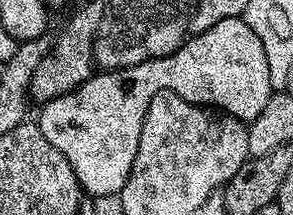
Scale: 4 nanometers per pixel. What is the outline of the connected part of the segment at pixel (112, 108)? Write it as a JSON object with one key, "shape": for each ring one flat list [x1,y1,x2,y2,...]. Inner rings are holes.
{"shape":[[244,17,224,18,201,34,186,38,178,50,167,56,149,58,122,70,94,73,69,94,44,103,35,121,43,136,63,152,86,195,117,196,135,164,139,132,143,132,149,102,160,90,174,90,181,98,192,95,197,100,205,100,201,98,213,90,212,105,246,124,267,108,267,100,275,93,267,68,267,52,263,52,259,36,255,36]]}

